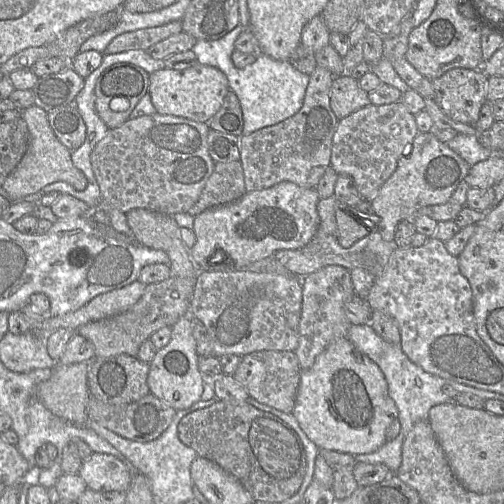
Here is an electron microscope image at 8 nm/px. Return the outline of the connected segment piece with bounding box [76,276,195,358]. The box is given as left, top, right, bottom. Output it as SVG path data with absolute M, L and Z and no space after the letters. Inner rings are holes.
M176 276L149 284L140 299L128 310L82 325L76 330L76 333L92 342L95 348L95 358L119 354L136 356L140 345L154 332L163 327L172 327L180 318L189 315L194 286L195 278Z

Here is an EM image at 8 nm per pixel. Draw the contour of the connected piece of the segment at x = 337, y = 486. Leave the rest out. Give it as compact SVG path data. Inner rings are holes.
M320 450L326 463L333 472L332 492L338 500L350 497L358 488L358 484L353 476L353 469L357 463L354 456L332 450Z

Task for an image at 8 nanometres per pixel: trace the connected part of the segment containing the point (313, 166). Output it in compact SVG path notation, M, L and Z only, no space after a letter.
M317 66L310 75L303 105L293 116L240 136L240 162L244 171L246 192L266 189L289 181L301 187L315 188L330 166L333 135L338 118L330 106L332 73Z

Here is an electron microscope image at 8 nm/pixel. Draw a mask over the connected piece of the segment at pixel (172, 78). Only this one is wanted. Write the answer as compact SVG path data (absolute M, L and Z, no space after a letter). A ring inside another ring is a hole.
M199 62L185 69L164 68L149 74L148 94L157 113L201 123L208 123L218 112L229 90L228 79L221 70Z

